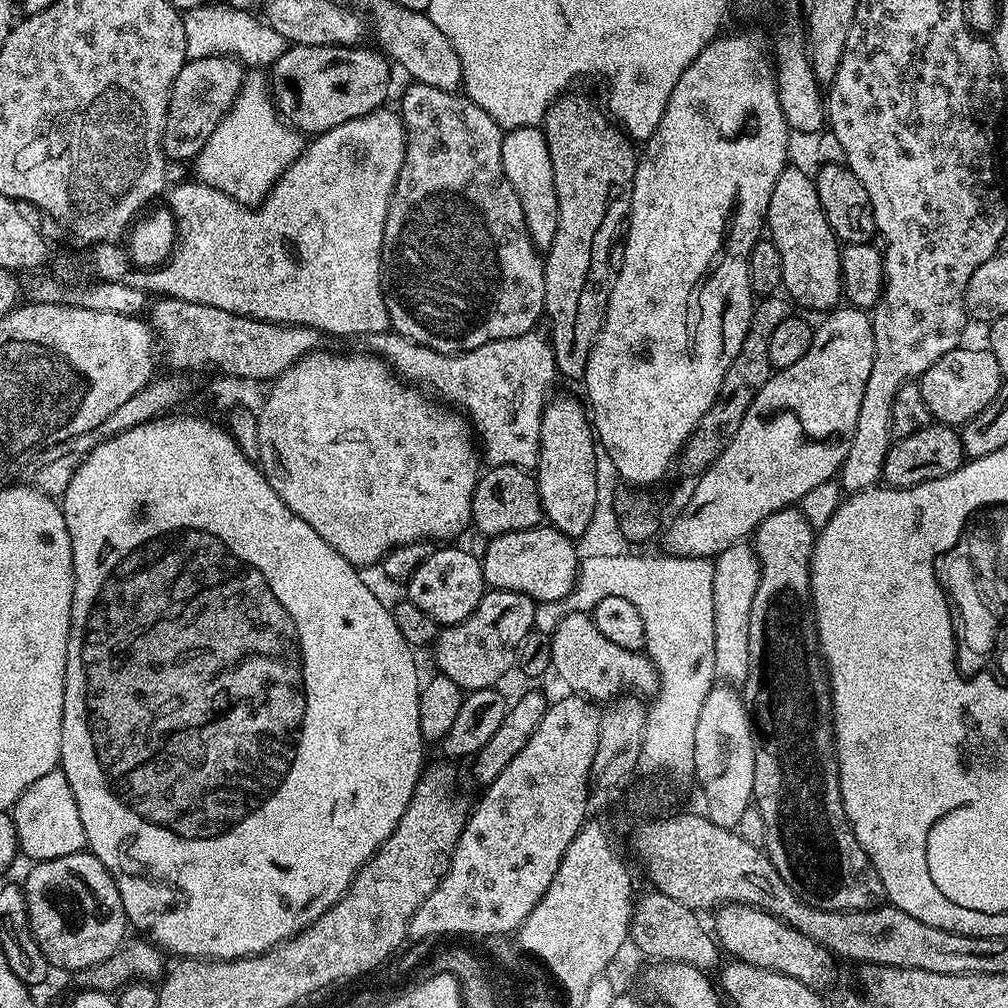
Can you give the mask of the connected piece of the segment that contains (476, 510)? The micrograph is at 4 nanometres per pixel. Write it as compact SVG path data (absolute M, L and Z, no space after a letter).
M510 466L489 467L485 475L484 473L477 479L475 492L472 495L471 523L473 527L481 534L491 538L493 536L501 536L504 533L517 532L518 530L539 527L542 522L542 513L540 510L540 495L537 494L537 486L535 477L523 468Z

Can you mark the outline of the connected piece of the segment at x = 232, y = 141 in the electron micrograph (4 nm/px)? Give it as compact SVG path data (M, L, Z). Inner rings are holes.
M252 74L245 79L231 110L218 122L194 161L199 183L214 186L214 190L222 190L222 194L249 206L259 205L305 145L301 133L276 111L269 81L260 76Z

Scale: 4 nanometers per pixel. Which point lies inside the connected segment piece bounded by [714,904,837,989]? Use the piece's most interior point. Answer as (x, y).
(749, 934)

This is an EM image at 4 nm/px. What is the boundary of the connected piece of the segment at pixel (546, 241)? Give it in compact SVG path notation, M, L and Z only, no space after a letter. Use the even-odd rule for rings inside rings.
M539 127L505 131L502 170L522 202L532 243L537 249L546 250L554 242L554 234L558 230L558 194L554 190L554 166L550 162L550 150Z

